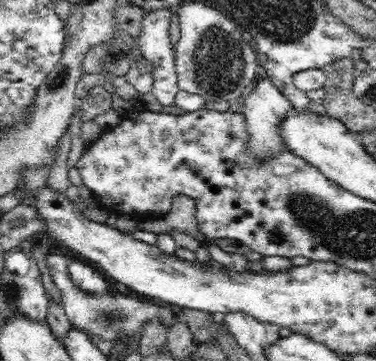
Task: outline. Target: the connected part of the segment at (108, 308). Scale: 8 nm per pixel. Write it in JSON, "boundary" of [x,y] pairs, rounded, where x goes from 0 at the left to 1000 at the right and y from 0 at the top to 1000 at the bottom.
{"boundary":[[[165,704],[125,706],[130,756],[152,798],[160,801],[162,842],[191,909],[213,911],[234,931],[239,931],[237,925],[255,925],[274,942],[306,950],[319,936],[364,939],[370,928],[375,931],[386,898],[402,886],[420,884],[431,889],[441,909],[449,909],[463,889],[473,889],[460,864],[452,864],[447,853],[415,848],[412,837],[404,842],[404,831],[378,837],[378,825],[330,820],[324,812],[301,814],[295,801],[282,803],[277,814],[239,814],[226,803],[202,798],[181,748],[178,729],[184,717],[181,709]]]}

